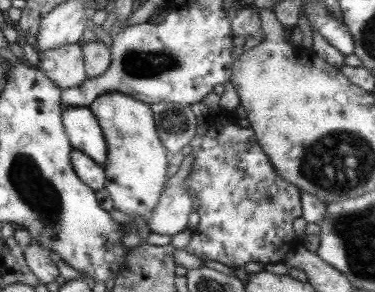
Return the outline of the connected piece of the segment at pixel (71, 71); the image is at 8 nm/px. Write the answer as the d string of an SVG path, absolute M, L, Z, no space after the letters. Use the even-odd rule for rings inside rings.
M76 43L63 44L37 53L37 70L40 70L60 89L75 88L88 79L85 75L81 47Z

